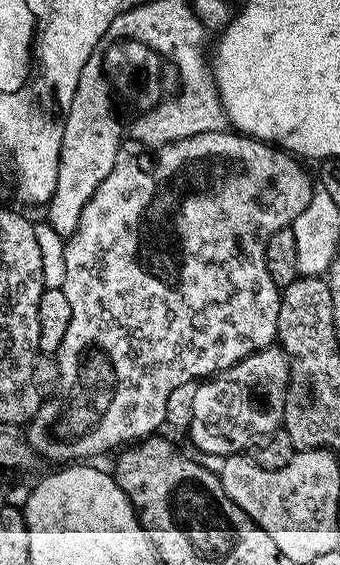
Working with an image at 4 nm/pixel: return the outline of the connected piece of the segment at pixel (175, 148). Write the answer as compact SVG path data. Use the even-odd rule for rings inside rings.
M229 129L187 136L165 147L141 149L138 155L122 154L118 158L111 173L107 173L107 177L87 201L73 234L64 240L66 275L63 290L71 304L71 323L67 325L67 333L55 356L57 381L63 384L64 391L61 399L52 401L48 397L42 400L40 409L25 429L28 442L40 458L73 463L86 460L83 459L85 457L101 455L111 450L116 443L150 438L160 432L157 431L160 427L166 426L167 399L173 389L187 382L212 377L219 371L234 367L251 353L274 346L279 325L281 291L275 281L271 281L271 273L267 273L265 250L267 241L271 241L271 233L279 233L279 229L294 223L312 201L313 179L300 165L303 166L290 152Z

